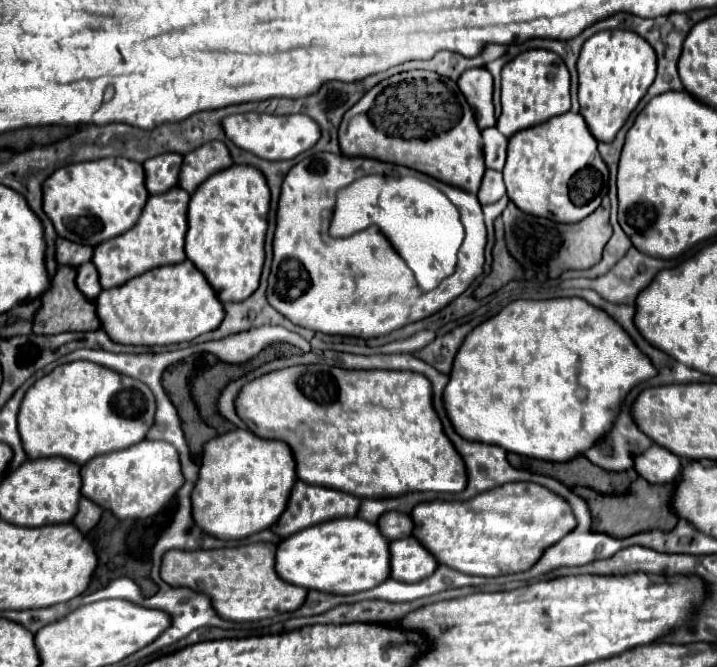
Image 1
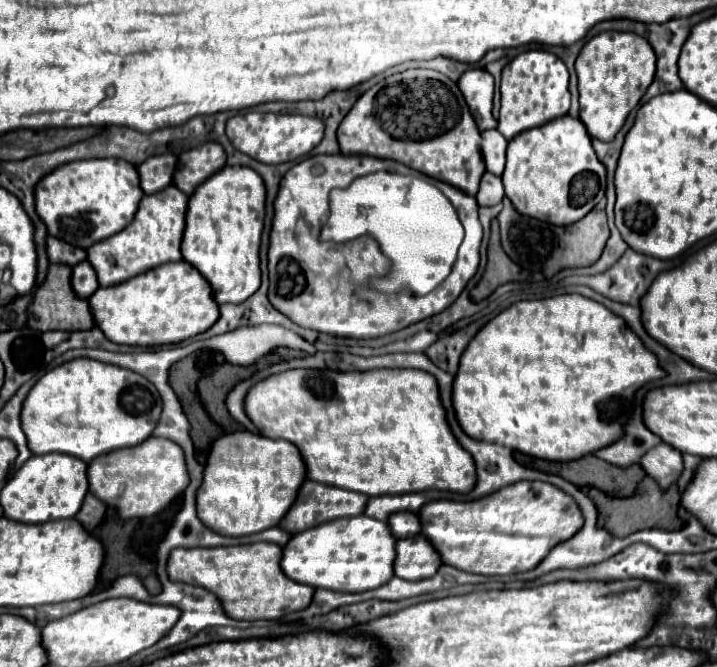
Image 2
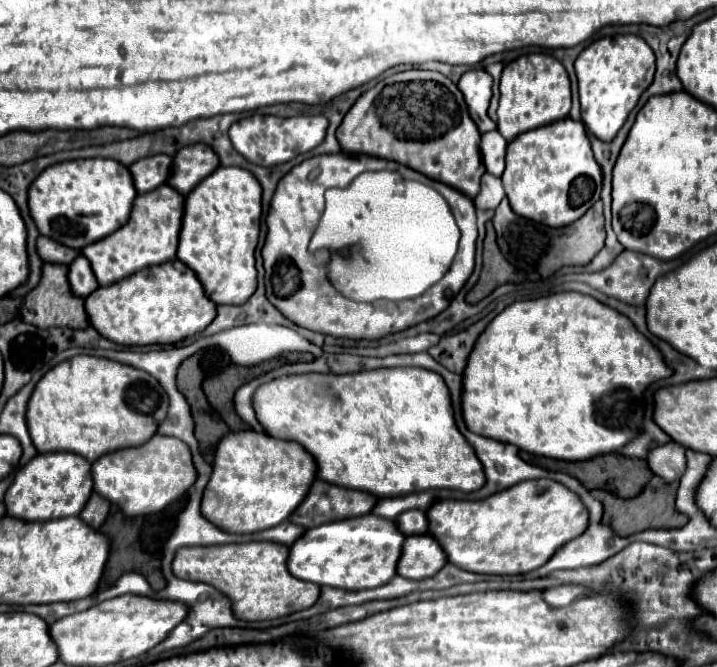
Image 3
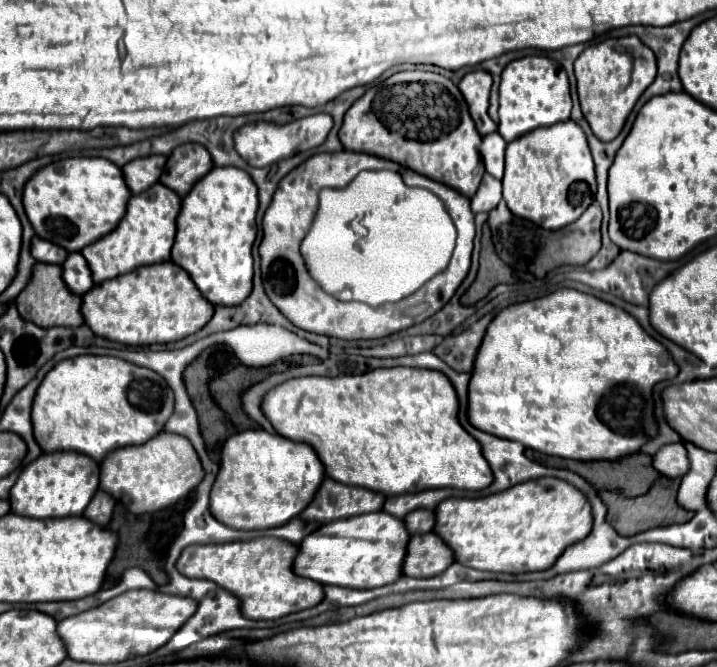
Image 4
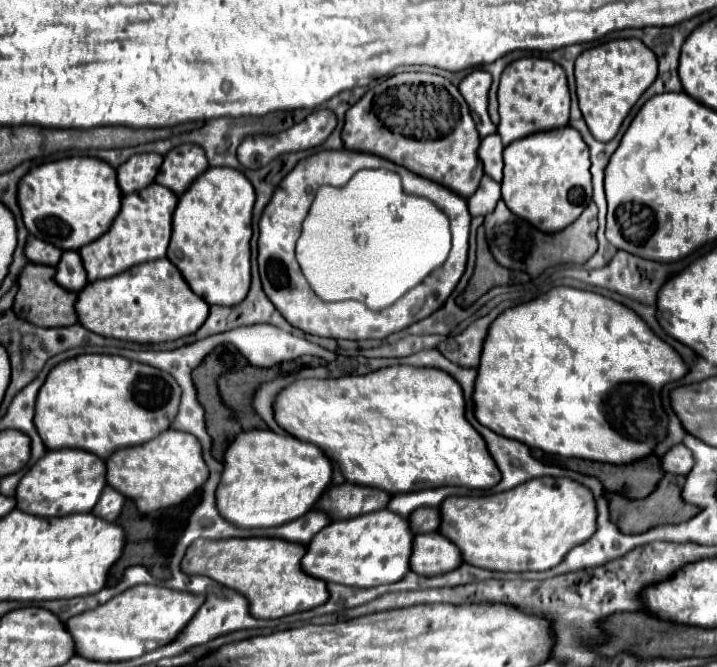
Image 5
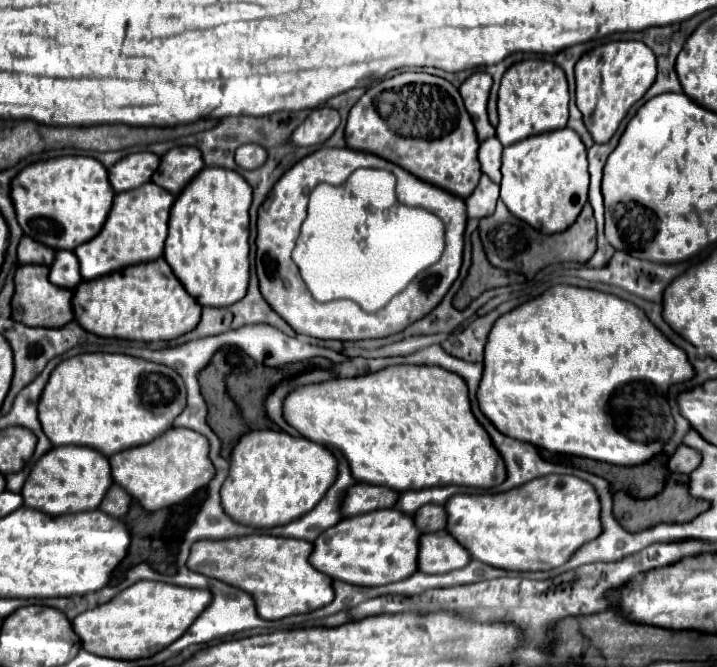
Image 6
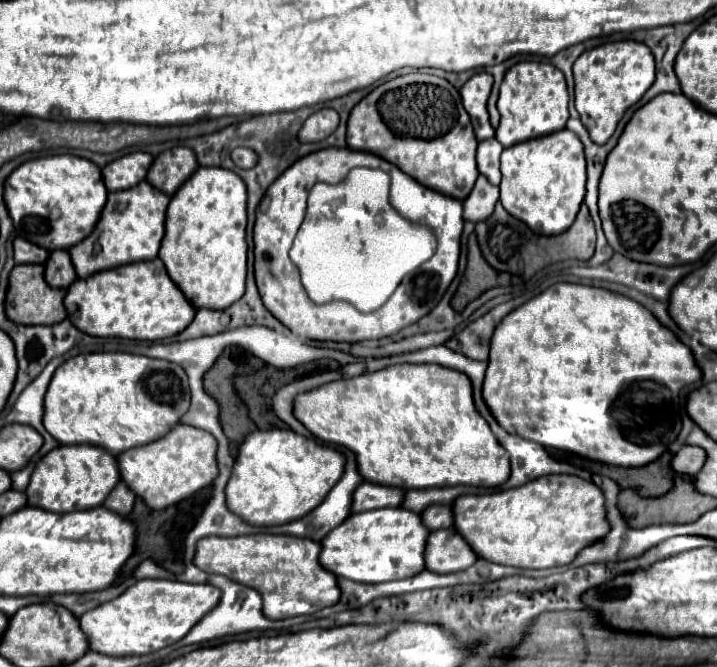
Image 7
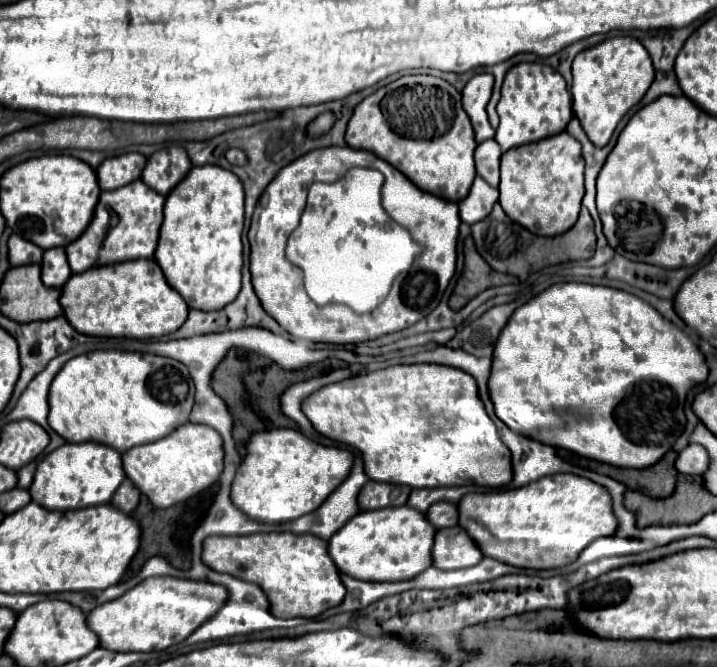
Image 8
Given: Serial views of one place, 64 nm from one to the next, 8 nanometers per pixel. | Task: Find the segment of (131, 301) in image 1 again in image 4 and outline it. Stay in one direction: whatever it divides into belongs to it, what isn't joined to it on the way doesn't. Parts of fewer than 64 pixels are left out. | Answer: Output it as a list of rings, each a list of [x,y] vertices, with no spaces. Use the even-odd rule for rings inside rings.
[[[160,262],[136,268],[116,280],[94,284],[88,294],[82,296],[80,312],[84,324],[102,338],[146,346],[146,344],[168,344],[182,340],[208,324],[214,306],[202,298],[190,276],[174,262]]]

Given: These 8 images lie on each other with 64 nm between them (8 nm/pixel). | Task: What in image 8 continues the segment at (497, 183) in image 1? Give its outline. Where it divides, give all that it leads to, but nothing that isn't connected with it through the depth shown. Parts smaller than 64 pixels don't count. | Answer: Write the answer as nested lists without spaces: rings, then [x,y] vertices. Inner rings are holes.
[[[476,176],[474,184],[470,188],[470,194],[464,200],[460,200],[460,204],[458,204],[460,220],[466,224],[480,222],[492,212],[496,202],[498,202],[498,190],[492,188],[490,184],[486,184],[480,176]]]

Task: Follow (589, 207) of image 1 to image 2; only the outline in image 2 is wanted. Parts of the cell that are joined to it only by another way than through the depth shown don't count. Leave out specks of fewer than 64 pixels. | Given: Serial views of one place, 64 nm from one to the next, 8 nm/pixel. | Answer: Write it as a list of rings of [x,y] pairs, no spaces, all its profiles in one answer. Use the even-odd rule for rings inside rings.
[[[566,114],[510,140],[502,182],[506,196],[520,214],[566,226],[584,218],[604,198],[606,168],[596,158],[582,120]]]

